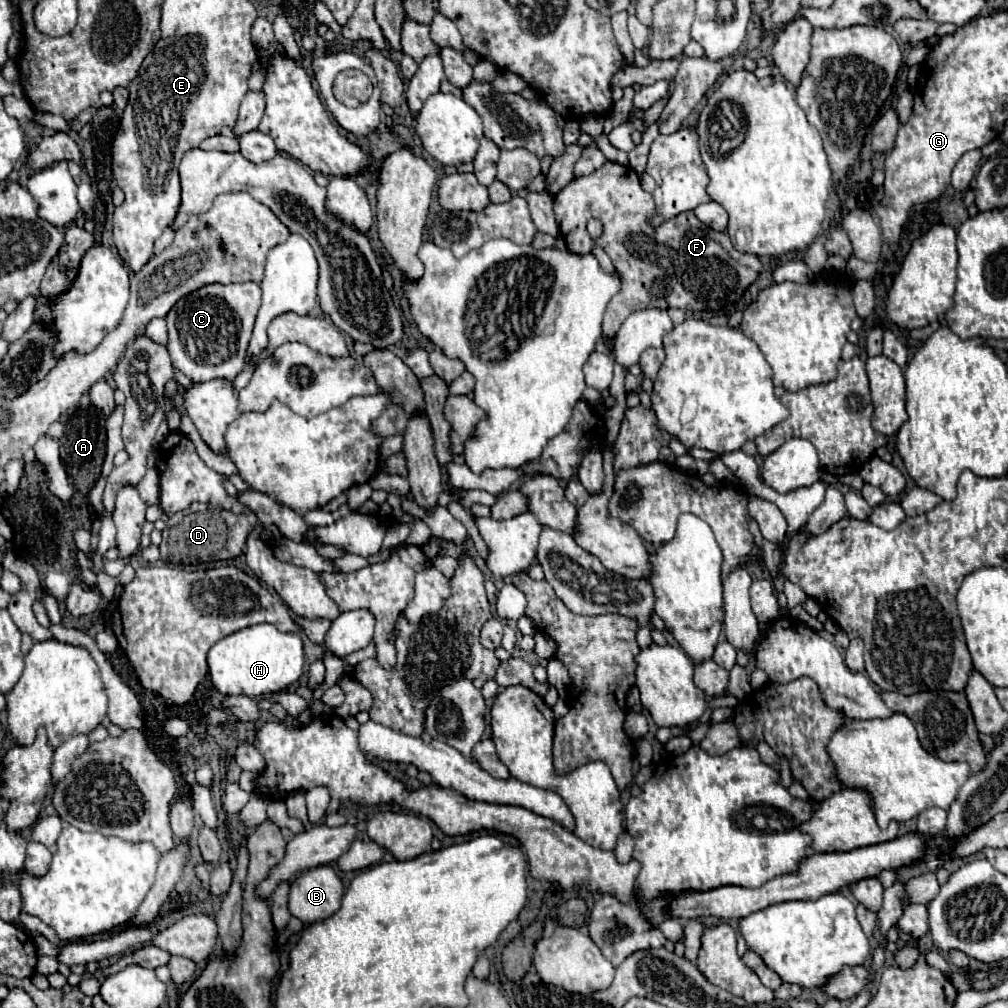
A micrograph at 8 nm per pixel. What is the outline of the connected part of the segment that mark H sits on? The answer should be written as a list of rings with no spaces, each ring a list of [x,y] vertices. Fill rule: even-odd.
[[[254,624],[218,640],[208,652],[210,680],[218,692],[262,696],[276,694],[304,674],[302,639],[296,632],[280,632],[270,624]]]

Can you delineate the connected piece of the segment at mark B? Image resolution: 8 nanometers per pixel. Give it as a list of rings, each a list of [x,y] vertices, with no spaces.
[[[330,864],[310,868],[290,884],[290,914],[304,924],[320,922],[338,912],[344,884]]]

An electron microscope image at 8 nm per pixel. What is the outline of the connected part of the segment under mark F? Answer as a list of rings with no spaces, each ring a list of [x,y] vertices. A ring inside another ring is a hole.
[[[606,162],[596,172],[574,178],[554,196],[554,212],[570,252],[588,254],[598,244],[622,274],[620,298],[610,300],[602,324],[608,338],[614,338],[622,322],[636,310],[680,308],[684,312],[726,312],[762,272],[758,256],[734,250],[730,242],[722,242],[722,232],[710,230],[692,212],[682,212],[662,222],[656,232],[648,224],[656,214],[652,194],[642,190],[640,178],[630,166]],[[590,218],[602,222],[602,236],[598,240],[592,240],[586,230]]]

